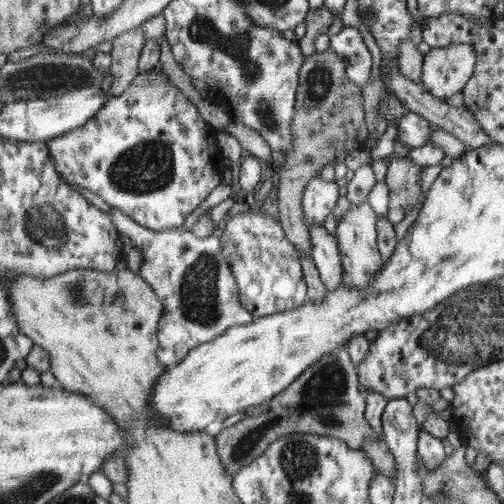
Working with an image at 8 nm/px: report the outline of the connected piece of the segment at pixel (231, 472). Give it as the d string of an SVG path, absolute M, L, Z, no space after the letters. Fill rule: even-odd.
M340 347L304 370L283 393L270 400L268 412L260 416L245 417L234 426L223 428L215 435L216 452L223 463L225 474L234 478L244 467L260 458L278 438L293 433L311 433L339 439L352 450L361 450L364 438L384 440L376 435L366 420L367 399L359 390L358 369L354 367L347 347Z

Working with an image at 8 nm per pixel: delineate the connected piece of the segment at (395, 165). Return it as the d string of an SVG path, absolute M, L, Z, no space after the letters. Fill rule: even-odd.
M407 155L390 160L385 182L390 193L387 218L393 225L403 220L407 211L418 203L422 195L421 169L422 166L414 164Z

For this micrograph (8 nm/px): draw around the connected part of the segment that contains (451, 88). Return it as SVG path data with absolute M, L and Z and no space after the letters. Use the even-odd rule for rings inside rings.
M454 43L431 49L423 58L420 83L430 94L446 100L466 88L466 82L475 74L478 60L472 43Z

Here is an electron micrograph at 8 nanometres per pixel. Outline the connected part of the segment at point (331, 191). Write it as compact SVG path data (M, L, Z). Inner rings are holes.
M316 174L303 193L303 219L305 224L324 226L328 214L333 211L339 198L339 188L335 181L325 181Z

